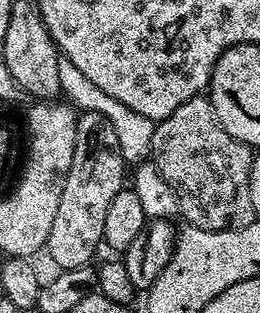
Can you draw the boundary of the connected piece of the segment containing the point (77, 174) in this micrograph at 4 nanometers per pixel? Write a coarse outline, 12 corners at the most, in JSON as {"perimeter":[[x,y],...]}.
{"perimeter":[[78,119],[46,249],[93,262],[126,170],[112,123]]}

